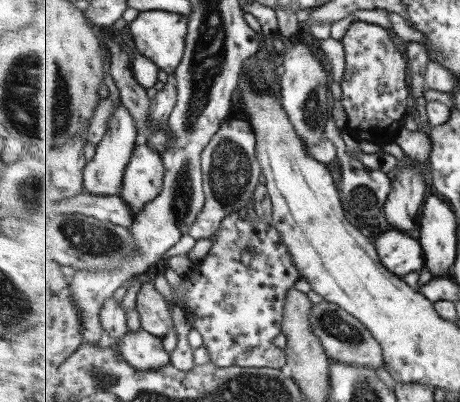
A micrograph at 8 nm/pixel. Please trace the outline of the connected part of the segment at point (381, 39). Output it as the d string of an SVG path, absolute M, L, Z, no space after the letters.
M353 21L341 40L345 52L345 71L341 82L341 103L347 114L345 129L348 134L357 141L373 142L380 148L389 142L395 142L395 136L403 128L404 119L409 114L407 108L410 87L407 86L408 64L403 59L403 53L399 52L389 36L389 32L378 26L364 21Z

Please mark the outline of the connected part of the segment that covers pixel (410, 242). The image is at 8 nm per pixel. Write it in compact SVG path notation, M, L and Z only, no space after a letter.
M395 228L385 231L377 238L375 246L382 264L401 278L426 268L426 253L423 251L422 242L409 236L408 232Z

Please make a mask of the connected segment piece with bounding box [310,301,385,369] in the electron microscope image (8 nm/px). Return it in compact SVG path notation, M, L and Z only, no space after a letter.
M323 301L314 306L311 317L311 327L317 333L321 344L326 348L329 359L337 359L343 363L355 363L358 366L378 369L385 366L385 355L381 343L373 333L358 319L355 319L341 306Z

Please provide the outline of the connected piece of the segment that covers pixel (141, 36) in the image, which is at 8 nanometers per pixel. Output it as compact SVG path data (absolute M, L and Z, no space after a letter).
M167 10L139 11L138 16L129 24L136 50L151 59L168 74L177 72L177 67L183 60L186 50L189 21L189 16L177 14L177 12L167 12Z

